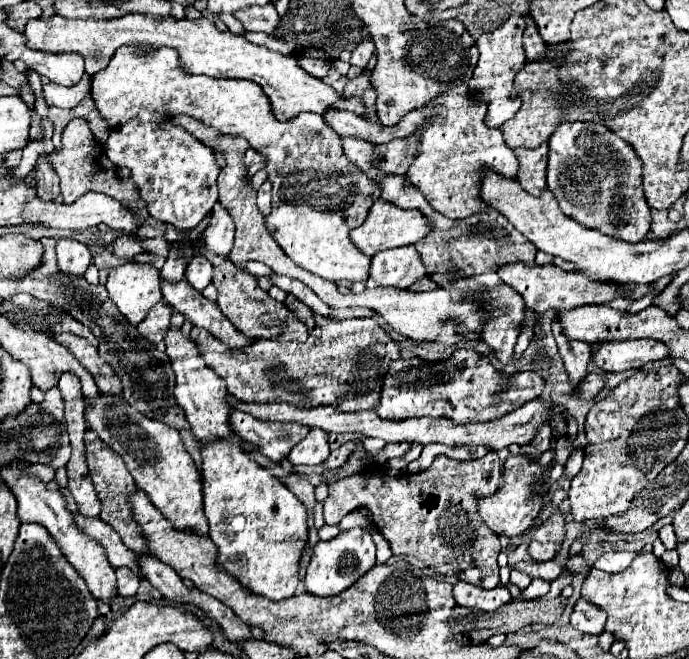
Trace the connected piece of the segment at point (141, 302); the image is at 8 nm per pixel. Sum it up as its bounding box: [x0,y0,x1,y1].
[105,261,163,325]

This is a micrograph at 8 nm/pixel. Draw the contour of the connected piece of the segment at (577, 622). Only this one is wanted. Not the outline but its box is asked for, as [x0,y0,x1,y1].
[571,597,607,635]

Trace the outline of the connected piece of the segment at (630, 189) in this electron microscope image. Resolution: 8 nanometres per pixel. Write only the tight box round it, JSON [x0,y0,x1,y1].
[547,123,649,243]

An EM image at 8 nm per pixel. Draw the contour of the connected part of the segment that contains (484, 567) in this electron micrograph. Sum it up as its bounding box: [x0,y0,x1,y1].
[323,449,501,589]

